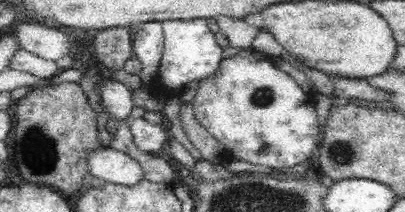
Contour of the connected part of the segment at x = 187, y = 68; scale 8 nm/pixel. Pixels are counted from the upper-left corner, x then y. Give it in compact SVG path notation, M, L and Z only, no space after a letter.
M204 18L187 20L164 20L163 27L163 53L160 65L157 67L155 78L144 88L156 101L166 101L173 97L181 98L188 83L203 82L205 79L215 77L223 66L224 48L216 41L214 33L208 28Z

